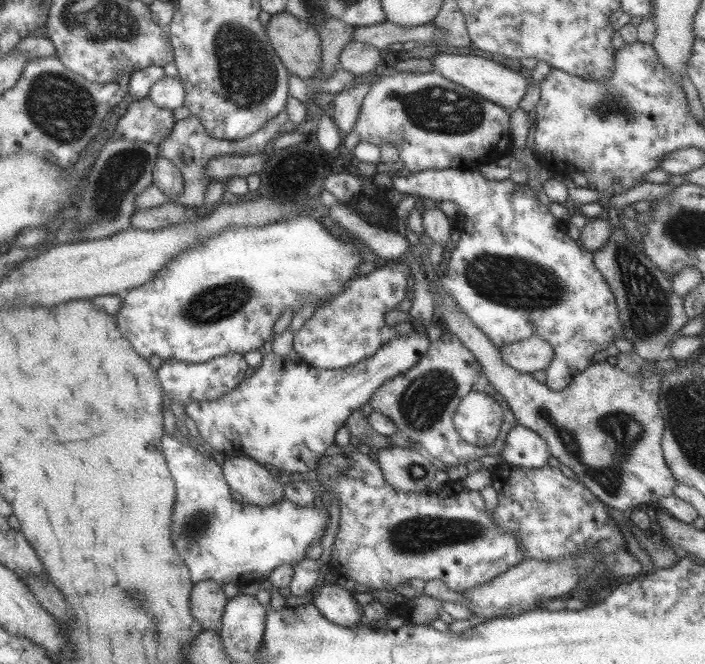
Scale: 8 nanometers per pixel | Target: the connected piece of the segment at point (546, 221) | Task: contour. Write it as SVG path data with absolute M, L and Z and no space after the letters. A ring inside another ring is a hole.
M448 168L391 178L396 191L436 202L451 200L459 206L460 214L466 216L457 248L447 253L447 268L437 280L429 282L436 306L443 302L443 296L451 296L457 308L496 348L534 335L549 342L553 359L545 371L546 384L551 390L566 389L573 376L589 366L595 352L606 350L616 337L622 337L614 295L596 268L593 253L580 248L568 236L566 225L550 212L548 201L542 202L528 184L515 184L511 179L487 180L478 168Z

